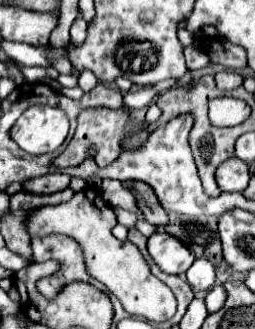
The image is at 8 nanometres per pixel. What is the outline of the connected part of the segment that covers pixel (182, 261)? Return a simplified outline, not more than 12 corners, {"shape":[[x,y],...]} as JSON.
{"shape":[[160,231],[148,239],[154,263],[182,275],[194,253],[176,237]]}

